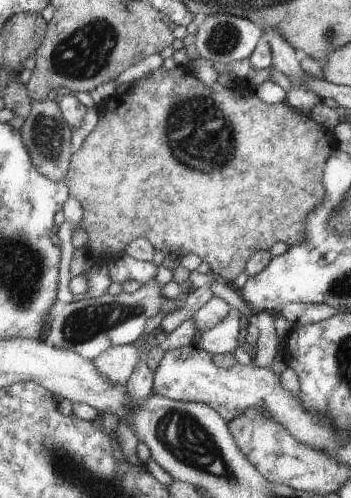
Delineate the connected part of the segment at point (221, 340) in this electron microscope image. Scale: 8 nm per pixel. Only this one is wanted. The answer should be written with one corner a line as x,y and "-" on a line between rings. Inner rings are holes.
229,309
219,323
202,333
197,345
211,355
225,353
233,355
237,347
240,316
237,309

